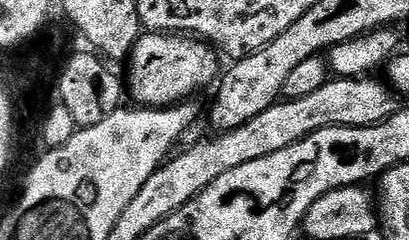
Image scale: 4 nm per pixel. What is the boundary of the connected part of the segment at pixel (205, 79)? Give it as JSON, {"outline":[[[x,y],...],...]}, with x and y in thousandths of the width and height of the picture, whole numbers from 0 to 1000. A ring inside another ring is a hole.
{"outline":[[[359,133],[320,213],[320,296],[311,325],[306,308],[306,358],[318,404],[323,392],[340,421],[333,429],[350,450],[411,450],[447,433],[538,321],[535,242],[540,246],[538,213],[474,154]]]}

